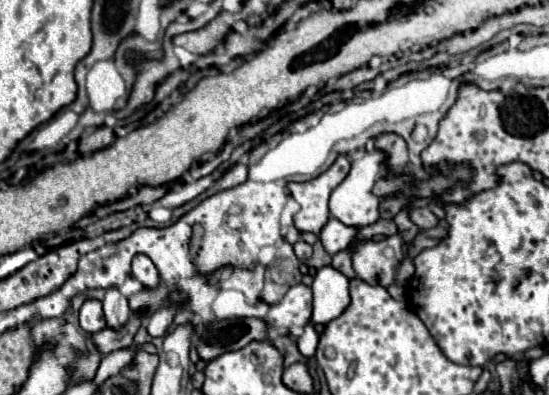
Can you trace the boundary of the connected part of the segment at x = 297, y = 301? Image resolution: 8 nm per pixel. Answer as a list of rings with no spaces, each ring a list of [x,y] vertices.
[[[304,284],[292,286],[284,300],[272,304],[268,314],[262,318],[270,328],[304,328],[312,320],[312,290]]]

